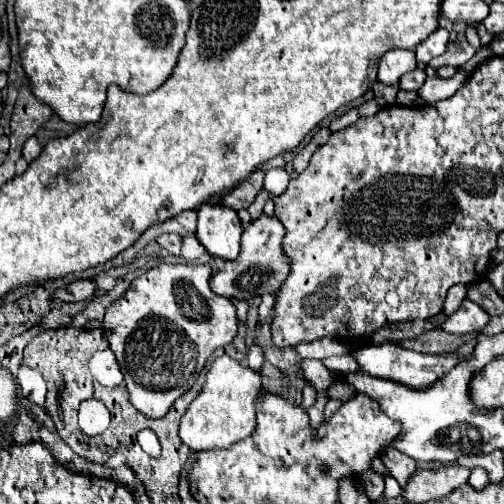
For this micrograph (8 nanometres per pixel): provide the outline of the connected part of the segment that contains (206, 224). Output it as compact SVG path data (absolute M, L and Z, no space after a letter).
M202 204L198 210L196 238L210 256L234 260L240 252L242 224L232 208L220 204Z

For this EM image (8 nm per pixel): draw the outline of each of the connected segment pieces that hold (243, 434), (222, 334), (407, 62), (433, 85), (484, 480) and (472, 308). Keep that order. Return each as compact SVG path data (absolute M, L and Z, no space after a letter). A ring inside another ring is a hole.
M230 356L216 358L206 374L206 382L200 394L192 400L180 420L180 440L188 448L200 452L208 448L228 448L248 438L256 428L256 412L252 410L252 402L256 400L256 392L260 392L260 384L262 378L256 370L238 364Z
M158 264L158 266L154 266L152 270L148 270L148 272L144 272L142 276L138 276L138 278L130 284L130 288L128 288L116 302L112 302L110 308L106 310L102 332L104 332L104 336L108 338L110 350L116 354L116 360L118 360L118 364L120 364L120 370L122 370L124 380L126 380L126 384L128 384L130 402L134 404L136 410L140 410L142 414L146 414L146 416L150 416L150 418L162 418L162 416L170 410L170 406L174 404L174 400L180 398L180 396L198 380L198 374L202 372L202 368L204 368L208 356L210 356L216 348L230 344L230 342L234 340L234 336L236 336L238 318L236 318L236 308L234 308L234 304L232 304L228 298L224 298L224 296L214 294L214 292L210 290L210 284L208 284L208 282L210 282L210 266L208 266L208 264L204 264L204 266L196 266L196 264Z
M390 50L382 56L378 64L378 82L394 86L398 84L400 76L412 72L416 68L414 50Z
M456 70L456 74L452 78L426 78L426 82L422 84L422 88L418 90L418 96L426 102L426 104L432 104L432 102L438 102L438 100L444 100L448 96L454 96L456 90L468 80L466 72L464 70Z
M474 468L472 476L470 476L470 486L472 488L484 488L488 484L488 472L484 468Z
M464 300L462 306L444 320L442 328L450 334L478 334L486 324L488 324L490 316L488 312L484 312L478 304L474 304L472 300Z

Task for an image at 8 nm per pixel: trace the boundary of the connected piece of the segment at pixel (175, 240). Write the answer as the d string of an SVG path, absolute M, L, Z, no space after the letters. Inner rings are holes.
M162 234L156 238L156 242L170 254L180 254L180 246L182 246L182 238L178 234Z

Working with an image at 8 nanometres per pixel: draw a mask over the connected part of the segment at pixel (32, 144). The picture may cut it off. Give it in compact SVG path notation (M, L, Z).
M34 136L28 138L26 144L24 144L24 158L26 158L26 162L32 162L34 158L38 158L40 152L42 152L42 146L38 144L38 140Z

